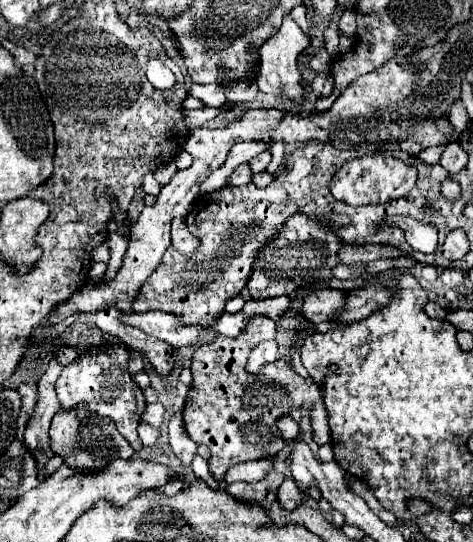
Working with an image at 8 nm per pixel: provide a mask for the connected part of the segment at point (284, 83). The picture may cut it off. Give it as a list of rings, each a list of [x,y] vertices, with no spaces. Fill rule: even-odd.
[[[285,17],[279,33],[273,35],[269,41],[265,41],[261,47],[261,61],[259,61],[259,75],[257,75],[257,85],[261,93],[279,93],[297,105],[301,103],[305,89],[303,89],[303,77],[297,65],[297,57],[309,45],[307,41],[309,37],[301,31],[301,27],[291,17]]]

